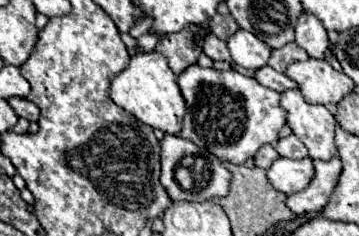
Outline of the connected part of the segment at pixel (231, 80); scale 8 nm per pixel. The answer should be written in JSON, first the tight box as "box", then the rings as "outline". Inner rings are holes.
{"box":[178,65,286,165],"outline":[[[192,65],[178,75],[178,87],[186,101],[184,125],[178,135],[212,151],[220,161],[244,165],[264,143],[276,143],[278,131],[286,125],[286,113],[278,103],[280,93],[262,87],[236,69],[218,71]]]}

